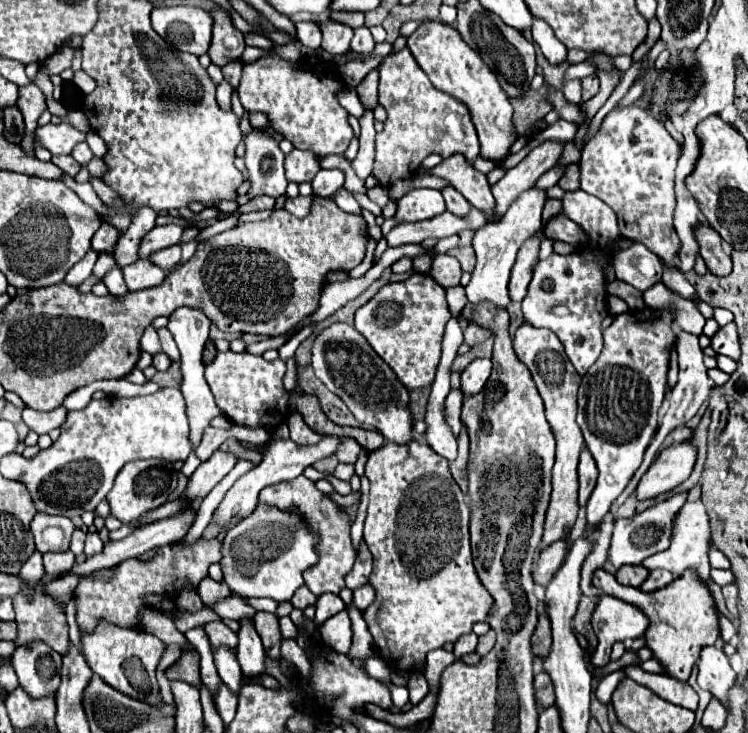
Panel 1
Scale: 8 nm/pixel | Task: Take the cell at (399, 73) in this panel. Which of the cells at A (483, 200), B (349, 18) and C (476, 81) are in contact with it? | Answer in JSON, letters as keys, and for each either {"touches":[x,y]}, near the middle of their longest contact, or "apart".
{"A":{"touches":[459,153]},"B":"apart","C":{"touches":[448,95]}}

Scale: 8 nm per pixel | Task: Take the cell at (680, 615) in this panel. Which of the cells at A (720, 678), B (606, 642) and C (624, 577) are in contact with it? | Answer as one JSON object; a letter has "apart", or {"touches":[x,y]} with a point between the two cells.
{"A":{"touches":[701,651]},"B":{"touches":[634,605]},"C":{"touches":[622,583]}}

